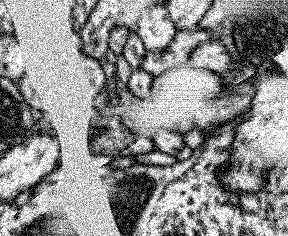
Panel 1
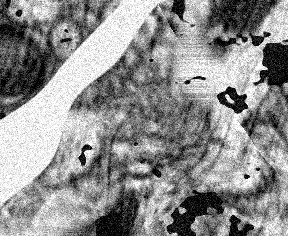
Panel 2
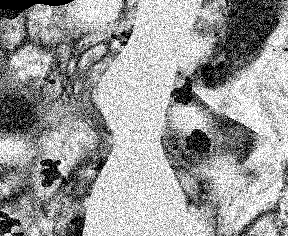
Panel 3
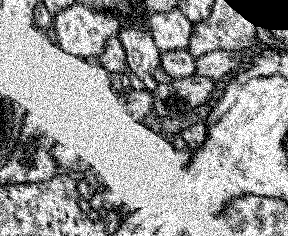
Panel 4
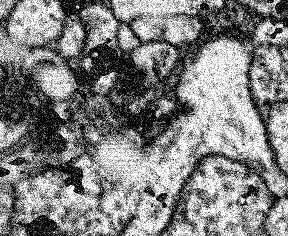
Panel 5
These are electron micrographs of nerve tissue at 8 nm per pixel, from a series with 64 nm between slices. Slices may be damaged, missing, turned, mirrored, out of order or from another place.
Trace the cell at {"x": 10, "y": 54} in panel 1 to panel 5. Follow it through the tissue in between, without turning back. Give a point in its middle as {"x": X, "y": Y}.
{"x": 37, "y": 22}

